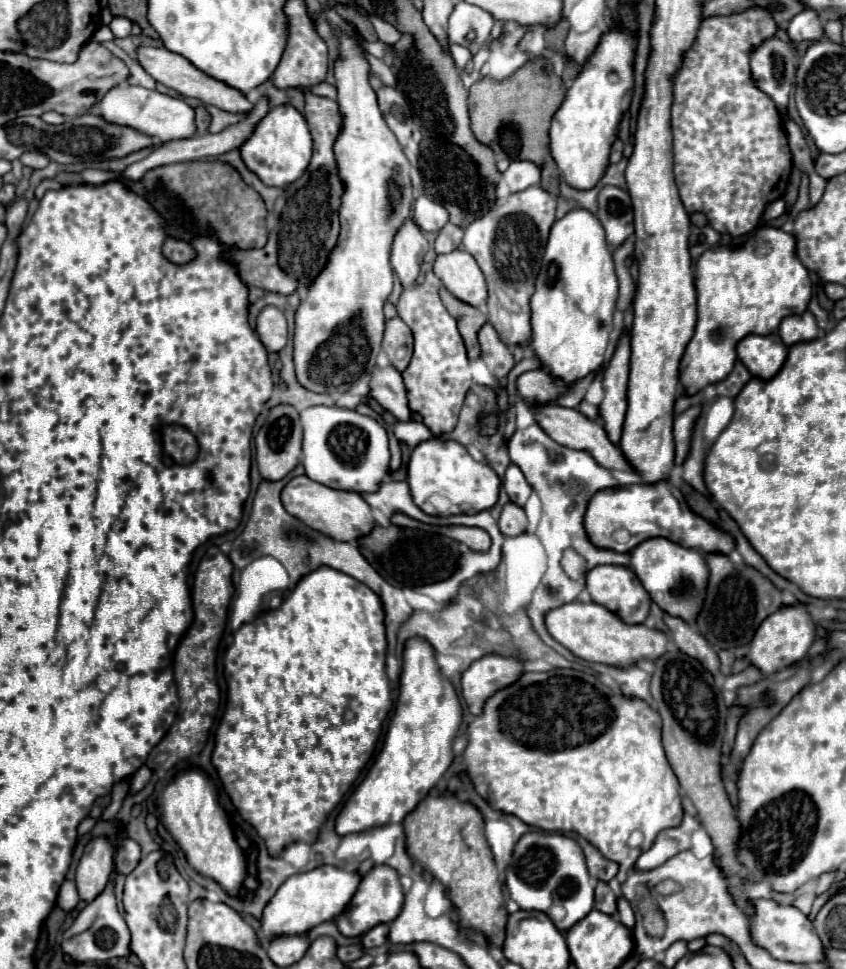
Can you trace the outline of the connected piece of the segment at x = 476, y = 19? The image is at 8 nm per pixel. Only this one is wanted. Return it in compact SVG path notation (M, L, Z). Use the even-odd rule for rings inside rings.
M460 1L456 3L448 19L448 39L466 47L466 35L470 33L470 29L478 31L478 47L470 47L470 51L476 53L482 47L482 43L490 37L492 25L494 25L494 17L488 11Z

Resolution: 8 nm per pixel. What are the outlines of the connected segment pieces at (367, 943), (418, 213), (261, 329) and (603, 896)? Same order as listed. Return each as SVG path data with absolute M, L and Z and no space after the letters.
M378 925L374 929L370 929L366 935L362 935L362 947L364 949L372 949L372 947L380 947L384 945L388 939L388 925Z
M420 195L414 203L414 221L422 231L440 231L448 223L448 211L440 203Z
M266 307L258 315L256 333L258 333L258 339L262 341L262 345L270 353L282 351L286 347L286 341L288 341L288 325L286 325L284 313L276 307Z
M598 881L598 885L596 885L596 909L606 915L612 915L612 917L618 915L618 899L612 893L612 889L602 881Z

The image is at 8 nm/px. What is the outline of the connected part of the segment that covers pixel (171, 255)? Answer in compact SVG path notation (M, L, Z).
M168 238L162 247L162 251L174 263L186 263L194 257L192 247L189 244L181 244L181 240L177 238Z

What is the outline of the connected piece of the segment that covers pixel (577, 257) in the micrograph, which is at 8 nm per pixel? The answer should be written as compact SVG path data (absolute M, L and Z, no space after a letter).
M574 209L566 213L562 219L554 221L550 229L550 239L546 245L546 253L542 257L542 267L536 277L536 291L530 299L532 307L532 339L530 349L534 357L540 361L542 369L548 371L552 379L564 381L572 387L578 379L584 379L590 373L596 373L604 367L604 355L610 343L610 333L614 329L614 307L618 297L618 279L614 273L612 251L606 247L606 239L602 235L602 225L598 219L584 209Z

